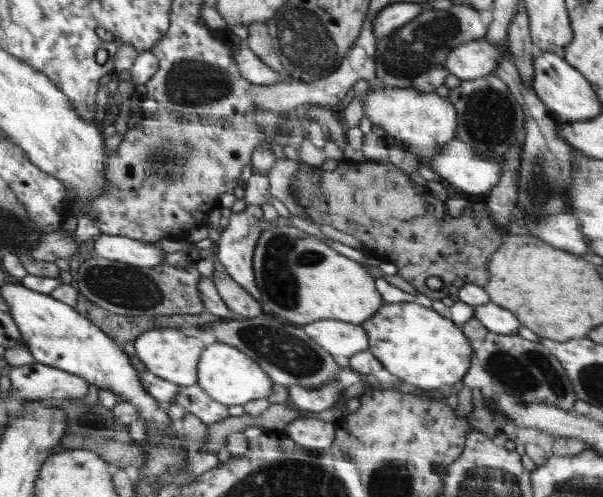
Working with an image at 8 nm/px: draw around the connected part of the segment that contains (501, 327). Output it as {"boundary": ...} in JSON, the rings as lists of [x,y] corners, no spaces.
{"boundary":[[[490,301],[486,304],[474,307],[474,318],[477,318],[489,330],[496,334],[517,334],[520,322],[516,316]]]}

